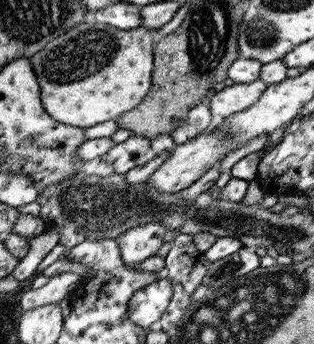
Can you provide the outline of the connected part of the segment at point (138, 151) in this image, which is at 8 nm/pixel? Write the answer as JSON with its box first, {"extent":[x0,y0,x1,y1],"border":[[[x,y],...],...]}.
{"extent":[82,133,176,177],"border":[[[171,133],[158,135],[147,139],[142,135],[133,135],[119,143],[99,157],[87,160],[82,171],[85,174],[97,174],[107,177],[111,174],[125,174],[135,166],[146,165],[146,161],[153,159],[162,151],[173,149],[176,146]]]}

